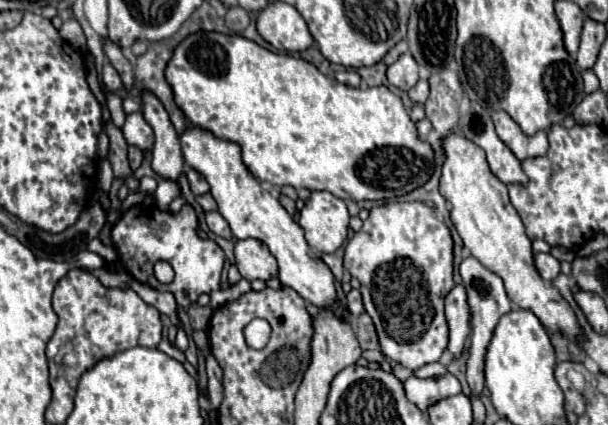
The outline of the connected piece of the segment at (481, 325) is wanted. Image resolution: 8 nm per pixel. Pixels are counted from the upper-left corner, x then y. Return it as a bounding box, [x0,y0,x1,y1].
[459,257,511,401]

